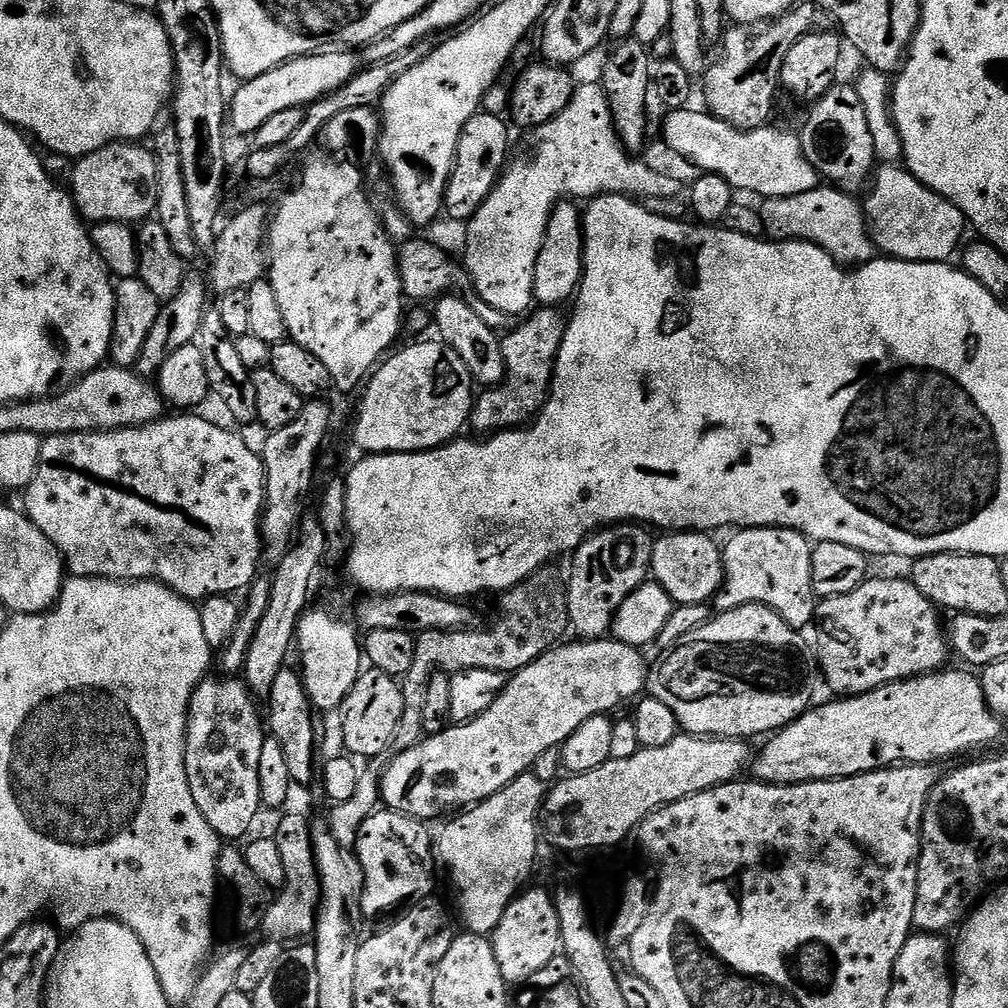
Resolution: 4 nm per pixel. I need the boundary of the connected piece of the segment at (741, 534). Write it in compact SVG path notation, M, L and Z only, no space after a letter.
M741 528L727 545L723 545L724 585L714 597L717 613L728 612L747 604L764 604L772 608L792 628L804 630L808 623L816 620L818 597L812 589L812 549L807 536L792 528Z

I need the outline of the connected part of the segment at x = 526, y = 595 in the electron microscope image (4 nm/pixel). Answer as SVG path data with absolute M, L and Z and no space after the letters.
M545 566L528 580L523 580L500 600L500 621L493 628L483 630L461 630L459 632L422 632L415 637L414 666L402 677L404 689L404 713L396 744L401 749L412 748L424 739L424 695L434 670L449 674L466 670L494 670L511 674L521 672L530 662L557 647L569 631L568 590L562 576Z

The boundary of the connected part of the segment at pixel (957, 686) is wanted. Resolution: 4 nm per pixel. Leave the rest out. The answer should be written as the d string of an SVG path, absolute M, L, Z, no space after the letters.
M937 670L923 676L914 676L910 680L899 680L896 684L887 684L881 688L874 689L873 692L862 692L859 696L833 699L833 704L817 703L801 714L792 724L781 728L779 732L767 737L764 749L760 753L755 753L750 764L750 772L753 772L755 779L762 784L809 784L815 780L841 780L847 776L857 776L863 772L876 772L879 768L890 768L901 764L931 764L935 765L936 760L948 760L951 756L958 756L962 752L968 752L971 748L982 748L986 744L992 743L1000 736L1001 717L992 711L992 707L986 702L984 691L979 679L971 671L968 672L948 672L949 670Z

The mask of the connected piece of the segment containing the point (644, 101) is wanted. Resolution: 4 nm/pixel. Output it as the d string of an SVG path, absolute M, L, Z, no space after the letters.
M624 38L619 41L620 44L612 53L608 56L608 61L604 64L604 77L602 77L602 83L604 85L604 93L608 96L608 105L610 106L610 114L612 115L612 125L614 130L618 134L618 138L623 142L624 149L629 152L629 154L640 154L640 151L644 148L644 143L648 140L648 96L650 100L650 93L654 88L654 57L650 51L649 45L638 42L635 38Z

